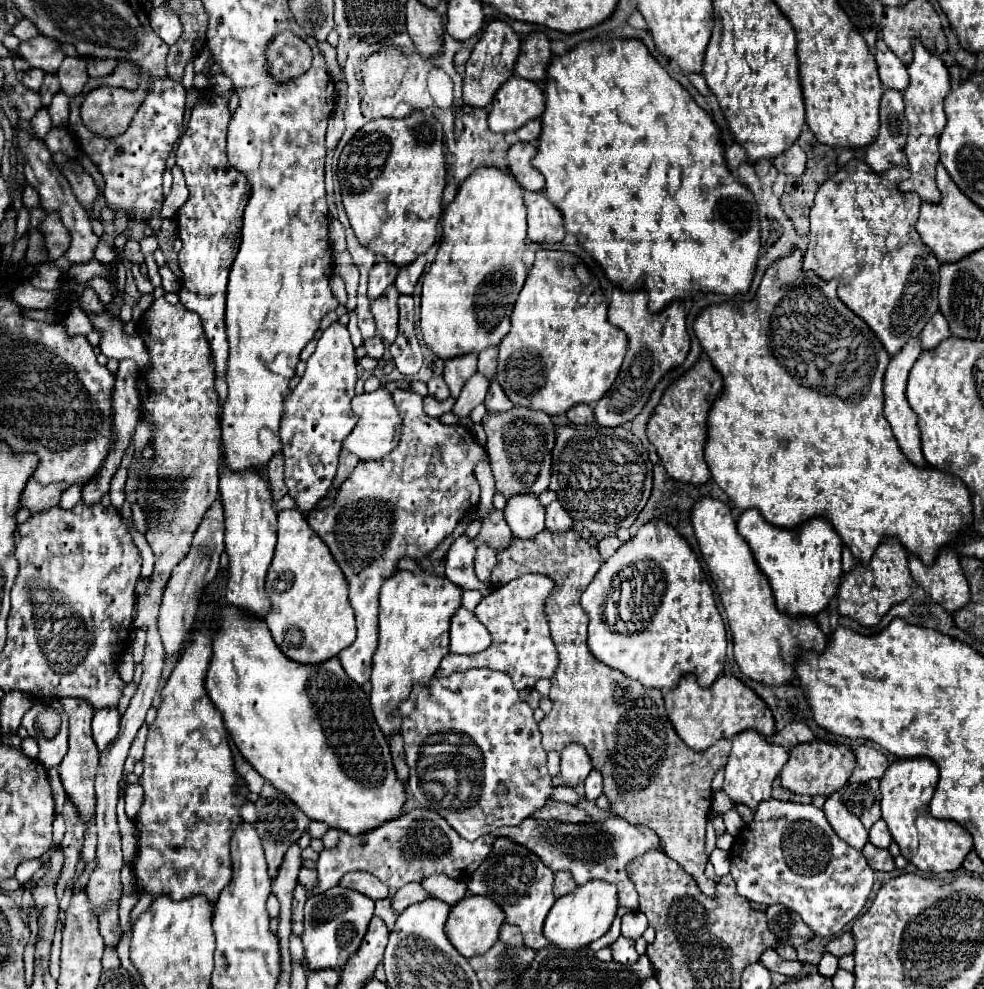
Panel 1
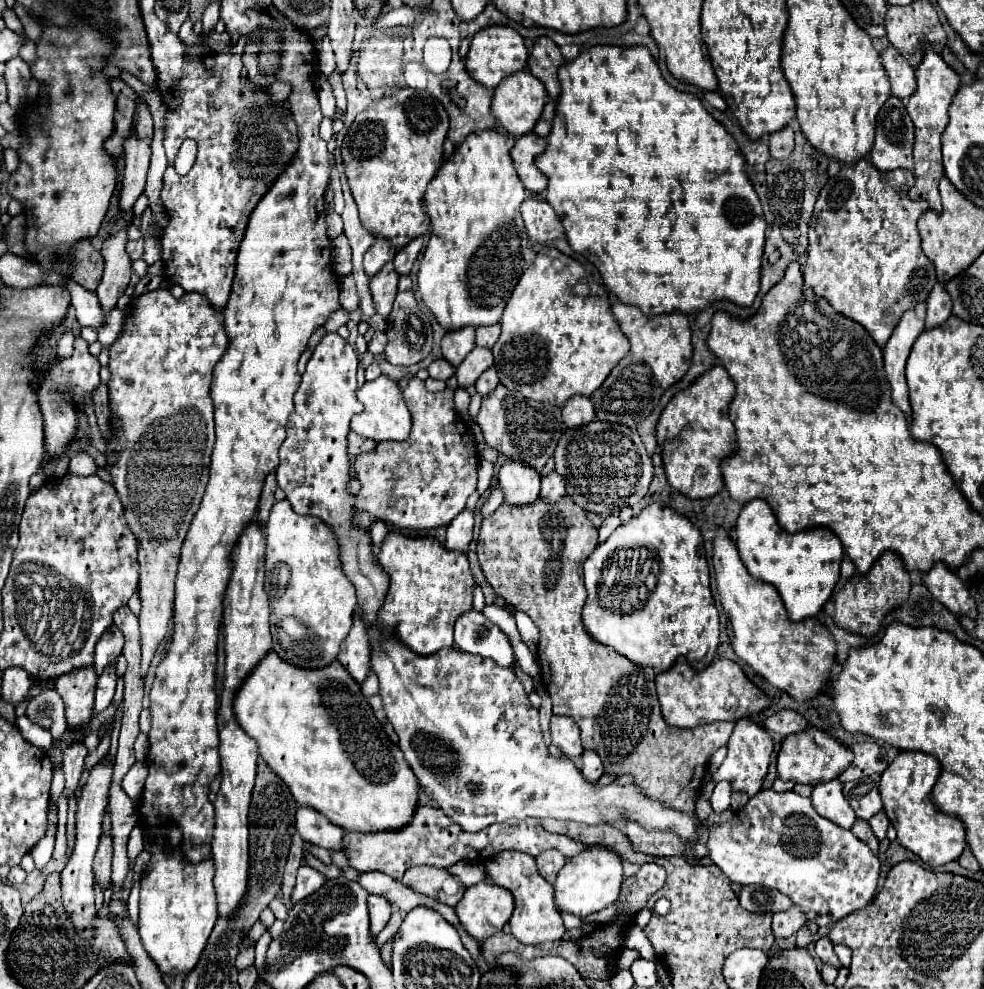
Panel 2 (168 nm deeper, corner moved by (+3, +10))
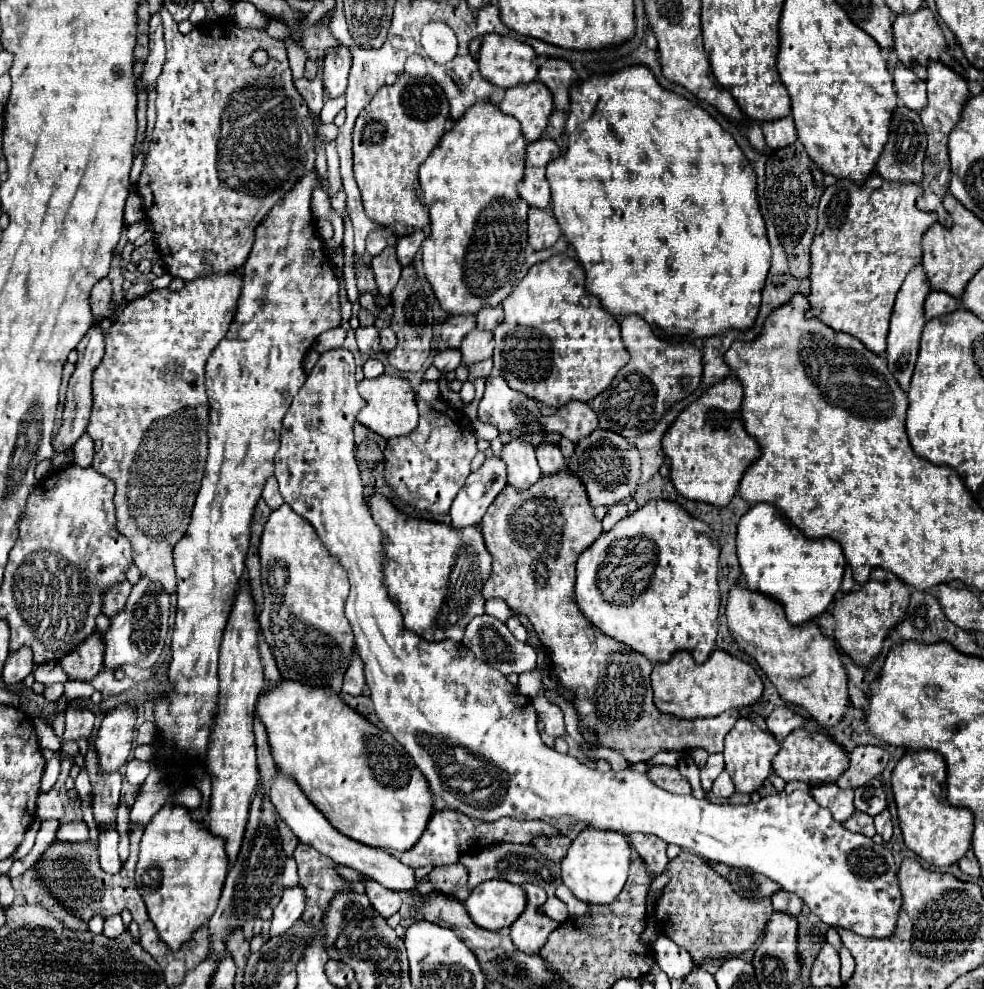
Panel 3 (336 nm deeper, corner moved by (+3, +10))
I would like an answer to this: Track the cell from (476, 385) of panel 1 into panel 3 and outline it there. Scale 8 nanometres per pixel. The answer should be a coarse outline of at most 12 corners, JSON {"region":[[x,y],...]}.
{"region":[[472,330],[462,340],[462,366],[492,358],[490,332]]}

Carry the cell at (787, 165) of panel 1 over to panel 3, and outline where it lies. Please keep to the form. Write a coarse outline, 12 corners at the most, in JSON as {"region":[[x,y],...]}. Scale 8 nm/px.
{"region":[[792,116],[762,124],[770,150],[796,140]]}

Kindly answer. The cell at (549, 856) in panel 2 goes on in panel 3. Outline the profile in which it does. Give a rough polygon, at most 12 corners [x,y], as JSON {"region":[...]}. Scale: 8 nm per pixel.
{"region":[[538,838],[534,848],[556,864],[566,856],[570,838]]}

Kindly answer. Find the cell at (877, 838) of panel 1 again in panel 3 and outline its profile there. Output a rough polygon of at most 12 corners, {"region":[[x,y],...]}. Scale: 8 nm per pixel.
{"region":[[884,810],[874,816],[876,832],[884,842],[892,836],[890,812]]}

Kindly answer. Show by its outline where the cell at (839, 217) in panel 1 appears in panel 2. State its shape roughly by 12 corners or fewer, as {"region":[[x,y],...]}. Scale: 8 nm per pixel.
{"region":[[842,166],[804,290],[884,348],[936,284],[914,176]]}

